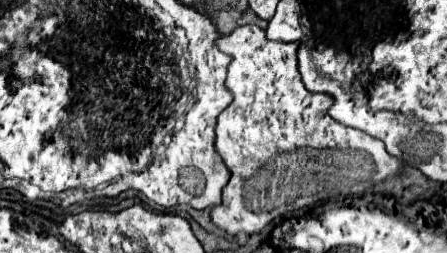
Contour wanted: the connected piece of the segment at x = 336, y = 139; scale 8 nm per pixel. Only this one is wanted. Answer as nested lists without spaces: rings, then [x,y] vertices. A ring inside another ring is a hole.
[[[247,24],[235,28],[229,36],[217,38],[217,46],[221,52],[227,52],[233,58],[227,74],[227,90],[233,94],[233,102],[219,114],[215,130],[215,150],[225,162],[227,170],[233,170],[233,178],[223,188],[221,206],[211,208],[211,222],[217,228],[231,236],[237,236],[239,232],[245,232],[249,236],[259,234],[269,222],[283,214],[301,208],[315,208],[335,200],[337,196],[363,196],[377,182],[403,174],[405,164],[399,158],[391,156],[385,150],[385,144],[365,132],[347,128],[329,116],[329,108],[333,106],[333,98],[329,94],[313,94],[305,90],[301,74],[297,74],[299,42],[269,42],[265,30],[255,24]],[[259,172],[265,174],[265,180],[253,182]]]

